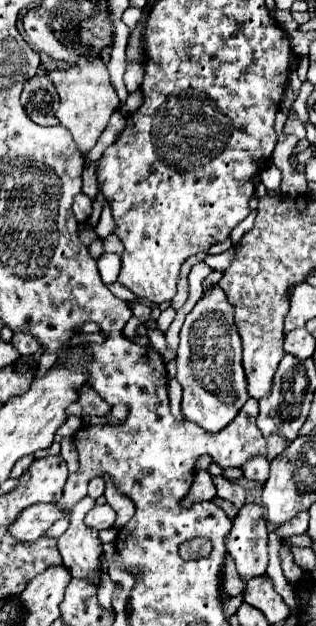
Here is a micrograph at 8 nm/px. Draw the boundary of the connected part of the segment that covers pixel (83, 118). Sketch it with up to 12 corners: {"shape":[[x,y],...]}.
{"shape":[[102,57],[47,71],[86,155],[120,105]]}

